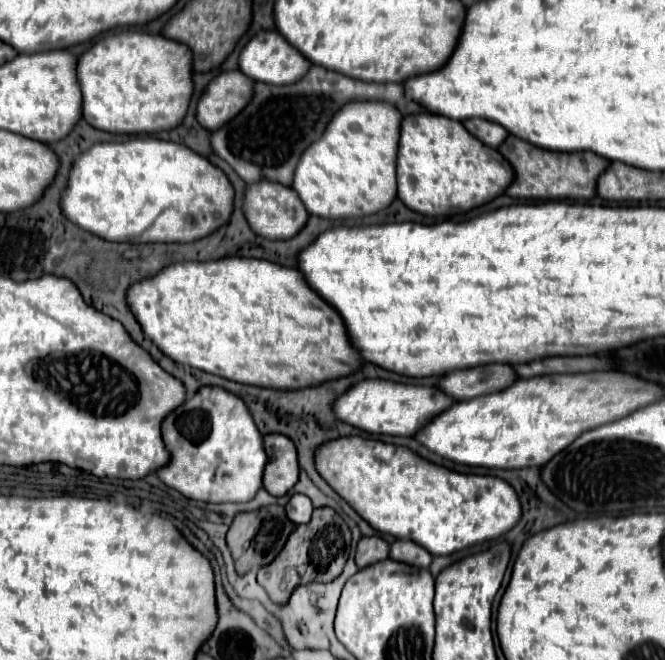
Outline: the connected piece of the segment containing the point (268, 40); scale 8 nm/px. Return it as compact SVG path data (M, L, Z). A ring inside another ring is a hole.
M280 32L256 34L240 54L240 70L252 80L266 84L294 84L310 70L310 66L312 62L306 56L298 54L298 50L290 46Z

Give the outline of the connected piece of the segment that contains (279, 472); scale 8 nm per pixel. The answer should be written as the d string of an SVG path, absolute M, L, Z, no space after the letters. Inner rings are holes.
M266 434L264 450L268 462L264 466L262 486L272 496L284 496L298 482L298 456L294 444L282 434Z

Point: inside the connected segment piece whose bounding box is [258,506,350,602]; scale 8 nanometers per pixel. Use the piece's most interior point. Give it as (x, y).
(315, 551)

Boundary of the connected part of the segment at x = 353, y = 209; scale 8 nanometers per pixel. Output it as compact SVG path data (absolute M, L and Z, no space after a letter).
M348 102L330 122L326 134L310 146L294 172L292 188L300 194L306 210L320 218L362 218L388 208L396 198L394 158L398 154L398 130L402 114L386 102Z

